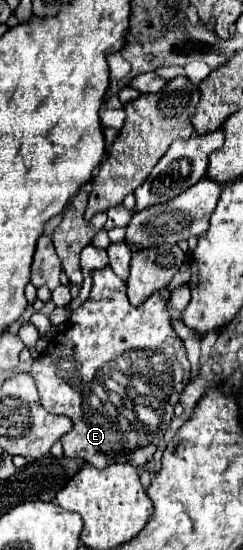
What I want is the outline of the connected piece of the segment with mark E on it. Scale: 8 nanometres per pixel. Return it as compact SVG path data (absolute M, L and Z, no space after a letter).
M110 267L92 271L92 281L94 285L90 297L72 313L70 327L56 333L46 351L34 359L30 373L38 387L42 407L48 413L66 415L74 421L74 429L60 439L66 457L84 459L98 469L104 469L110 463L144 467L148 461L152 461L156 447L170 425L174 407L178 405L184 387L190 383L190 363L186 349L170 323L170 289L154 293L142 311L130 305L124 283Z

